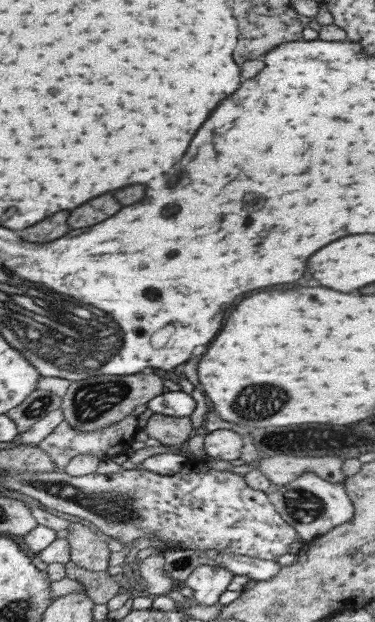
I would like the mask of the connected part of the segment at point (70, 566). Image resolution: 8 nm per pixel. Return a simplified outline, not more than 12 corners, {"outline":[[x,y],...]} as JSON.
{"outline":[[71,560],[65,577],[80,582],[86,597],[105,605],[123,588],[106,570],[89,572]]}

